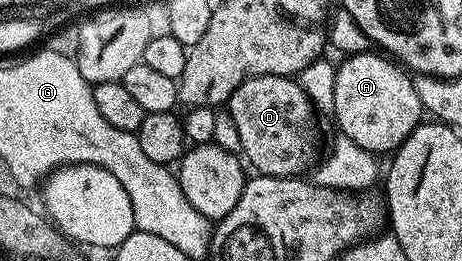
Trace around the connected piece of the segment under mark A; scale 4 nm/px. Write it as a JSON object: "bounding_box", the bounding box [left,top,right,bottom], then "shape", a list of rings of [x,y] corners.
{"bounding_box":[332,53,424,156],"shape":[[[374,53],[352,54],[337,63],[332,115],[345,137],[370,154],[383,156],[401,146],[423,121],[424,111],[420,96],[416,96],[413,77],[397,61]]]}

